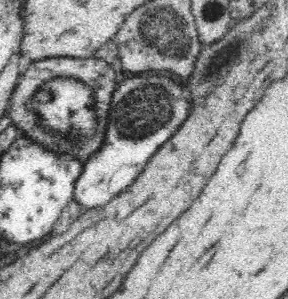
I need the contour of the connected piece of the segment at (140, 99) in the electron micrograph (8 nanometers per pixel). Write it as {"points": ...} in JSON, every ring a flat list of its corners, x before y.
{"points":[[147,72,132,74,131,78,127,77,116,86,107,115,105,142,97,154,84,162,83,172,75,182,72,200,77,201,81,208,103,206,113,196,127,190,149,158,159,151,159,146,163,146,179,130,191,110,191,100,181,84,183,81,169,74]]}

